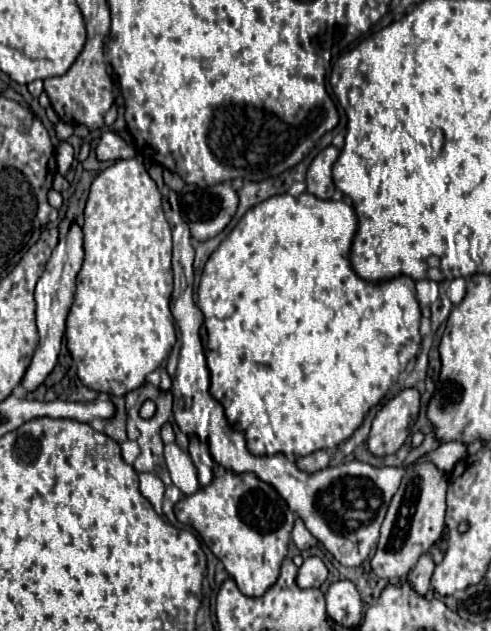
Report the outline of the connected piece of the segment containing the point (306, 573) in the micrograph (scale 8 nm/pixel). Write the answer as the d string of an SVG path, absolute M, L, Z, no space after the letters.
M308 556L298 570L296 584L300 588L320 588L320 584L328 578L328 568L318 556Z

